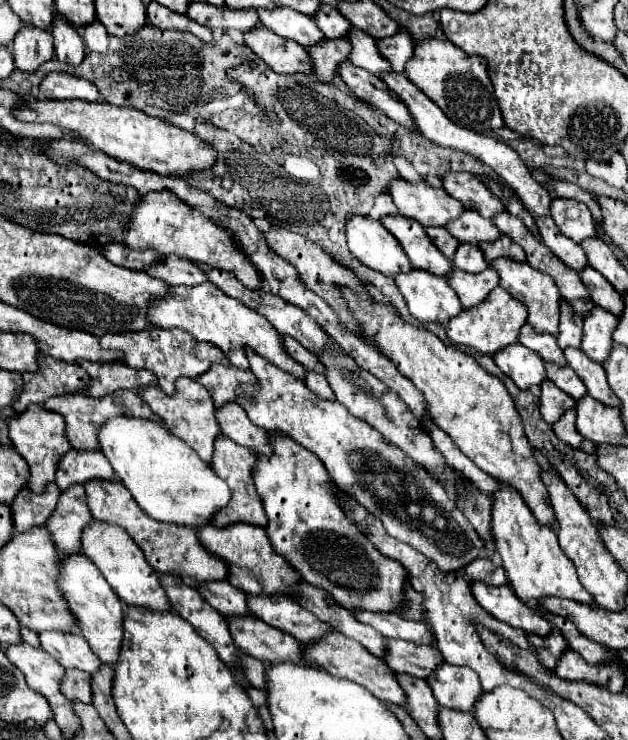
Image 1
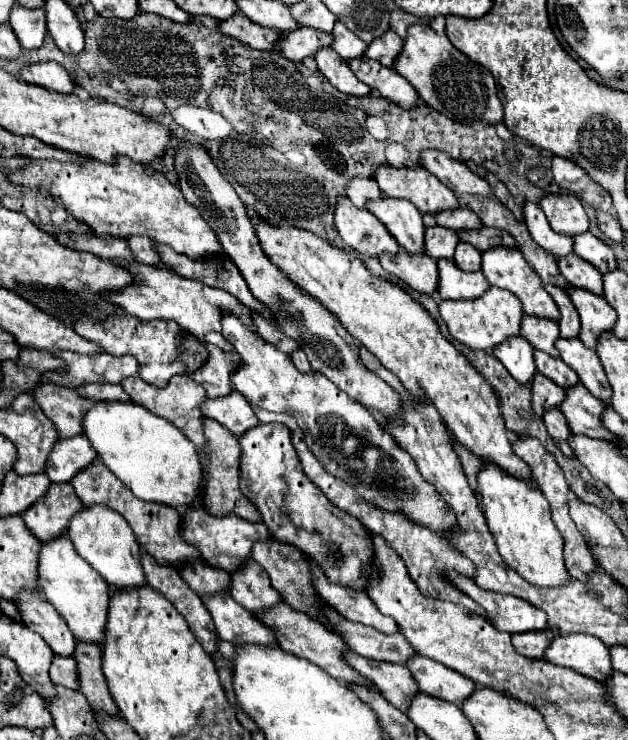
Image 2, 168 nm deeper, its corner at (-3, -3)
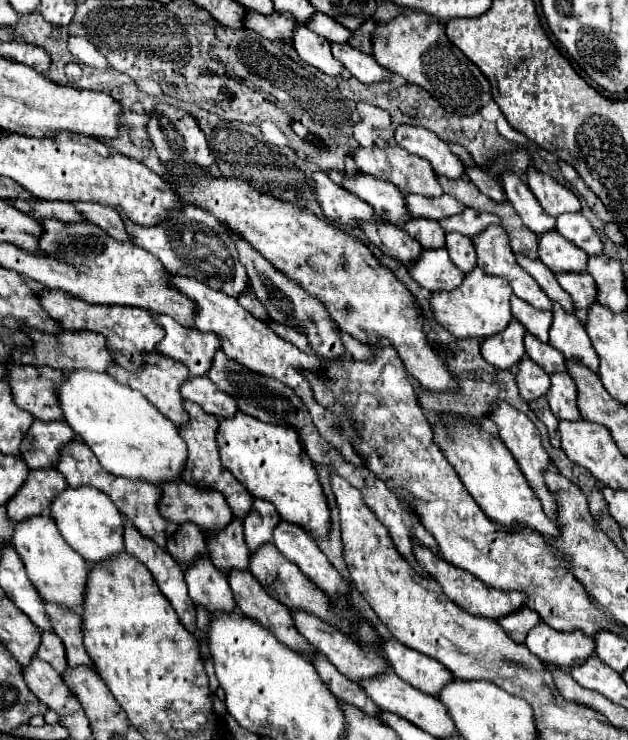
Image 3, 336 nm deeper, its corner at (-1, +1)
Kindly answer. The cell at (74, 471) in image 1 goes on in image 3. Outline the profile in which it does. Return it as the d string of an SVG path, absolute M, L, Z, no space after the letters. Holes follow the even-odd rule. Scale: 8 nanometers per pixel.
M34 420L24 444L20 444L20 452L28 468L56 468L60 460L60 448L68 444L68 440L76 440L76 434L66 422L42 422Z

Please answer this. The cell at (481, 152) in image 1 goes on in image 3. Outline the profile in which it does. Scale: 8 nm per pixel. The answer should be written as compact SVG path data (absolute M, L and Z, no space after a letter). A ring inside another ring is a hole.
M332 44L332 54L344 64L344 68L364 84L392 80L392 74L384 70L370 54L352 48L350 44Z

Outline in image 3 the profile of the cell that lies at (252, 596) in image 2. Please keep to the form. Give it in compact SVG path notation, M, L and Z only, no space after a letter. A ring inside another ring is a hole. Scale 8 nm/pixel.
M234 518L232 526L224 528L220 536L214 536L212 540L208 540L208 546L212 552L210 560L222 574L250 568L250 552L244 542L242 522L238 518Z

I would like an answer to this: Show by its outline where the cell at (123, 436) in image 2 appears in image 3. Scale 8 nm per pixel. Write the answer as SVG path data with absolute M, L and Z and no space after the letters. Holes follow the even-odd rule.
M76 370L58 390L60 408L70 428L96 454L100 466L128 480L142 480L156 486L178 480L188 460L188 448L178 428L158 412L140 392L118 384L108 374Z

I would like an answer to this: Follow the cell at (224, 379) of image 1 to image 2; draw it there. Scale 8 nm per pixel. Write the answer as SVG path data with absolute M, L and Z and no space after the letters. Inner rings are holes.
M204 344L208 350L208 360L202 368L188 372L192 380L204 386L208 398L220 398L230 394L230 374L240 366L240 356L236 352L224 352L212 344Z

